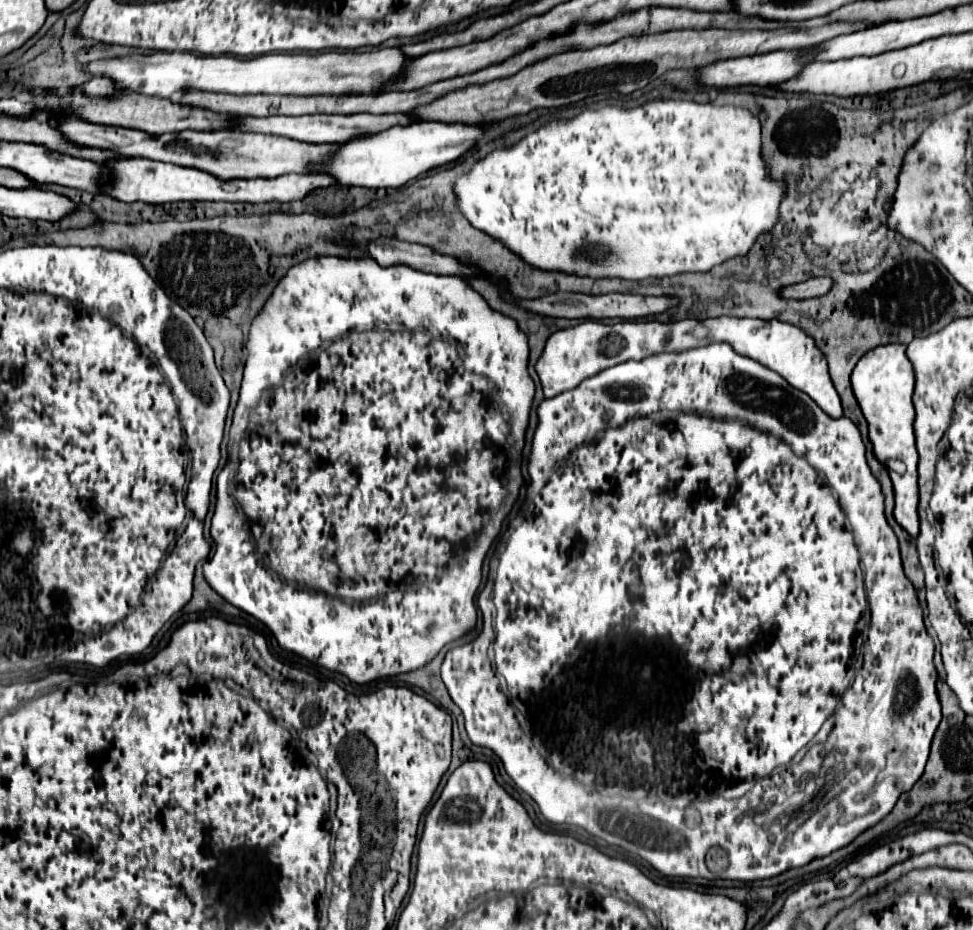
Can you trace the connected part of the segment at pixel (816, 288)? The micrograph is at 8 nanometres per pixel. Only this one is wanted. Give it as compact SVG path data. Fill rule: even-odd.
M816 277L816 279L808 279L804 283L796 283L790 285L782 291L784 297L788 299L812 299L812 297L822 297L832 289L834 281L828 277Z

